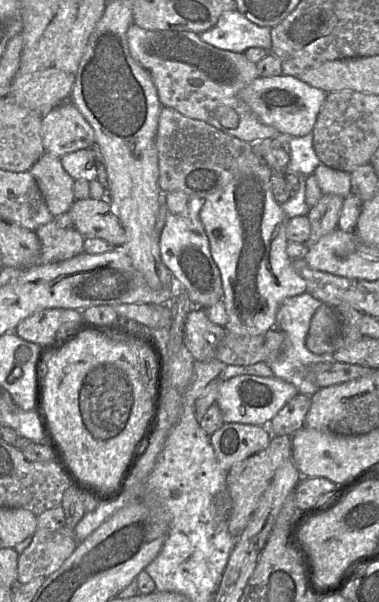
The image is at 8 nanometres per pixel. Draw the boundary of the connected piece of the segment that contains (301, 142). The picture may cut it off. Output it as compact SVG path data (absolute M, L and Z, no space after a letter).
M312 132L304 137L292 137L289 153L290 161L285 169L285 175L296 174L308 177L321 165L314 151Z

